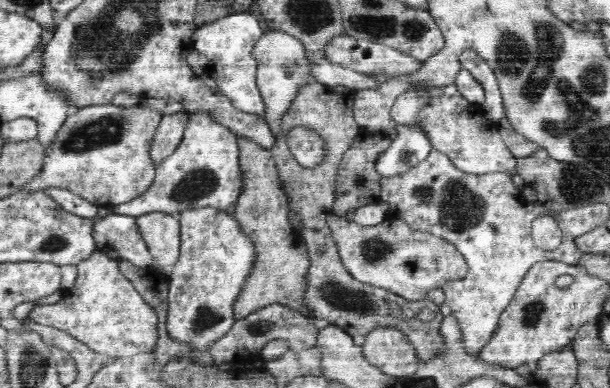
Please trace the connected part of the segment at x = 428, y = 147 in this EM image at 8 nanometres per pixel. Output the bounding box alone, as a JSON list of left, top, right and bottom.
[376,124,434,177]

